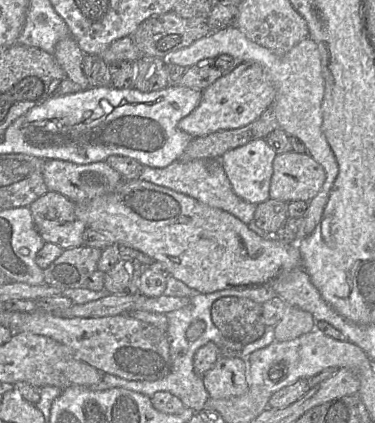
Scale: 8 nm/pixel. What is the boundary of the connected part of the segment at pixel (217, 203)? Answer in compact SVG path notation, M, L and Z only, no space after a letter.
M181 158L164 168L143 166L140 179L187 195L209 207L230 213L246 225L254 220L257 205L243 200L234 192L220 160L188 161Z

